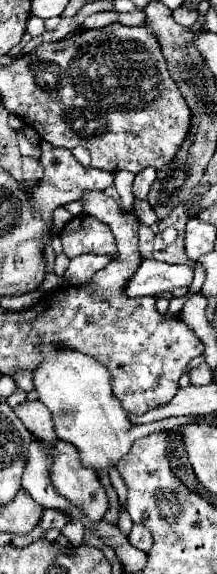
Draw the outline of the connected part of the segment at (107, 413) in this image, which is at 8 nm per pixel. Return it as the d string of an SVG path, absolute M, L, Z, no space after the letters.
M39 344L37 350L43 358L33 370L33 384L39 394L39 402L43 402L51 412L55 434L73 444L79 450L81 464L97 474L107 474L111 468L117 468L119 460L129 452L133 440L154 432L177 430L197 419L193 415L176 416L149 424L133 424L113 394L109 370L93 360L93 356L67 346L61 348L61 344Z

